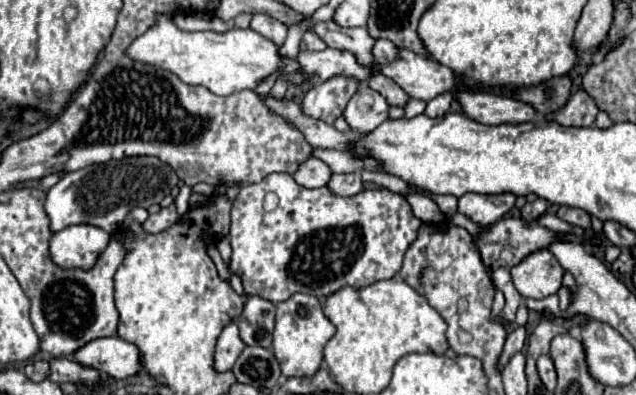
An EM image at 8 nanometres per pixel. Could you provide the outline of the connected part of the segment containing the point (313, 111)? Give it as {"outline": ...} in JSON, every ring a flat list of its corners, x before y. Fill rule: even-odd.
{"outline":[[335,75,315,87,311,87,303,97,303,111,313,119,321,119,333,125,341,117,345,105,359,89,359,81,353,77]]}

